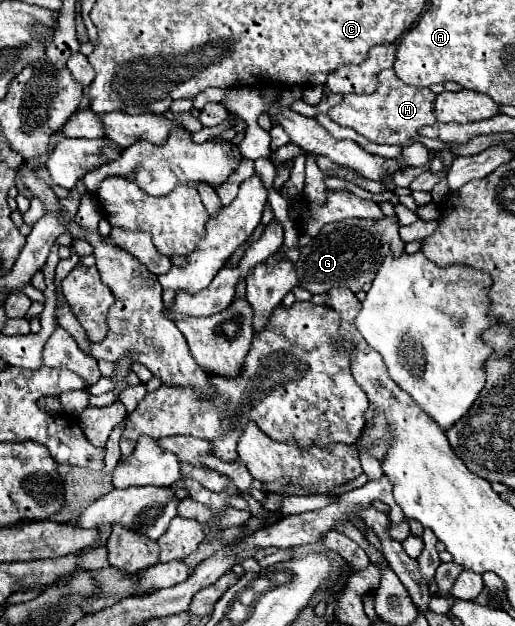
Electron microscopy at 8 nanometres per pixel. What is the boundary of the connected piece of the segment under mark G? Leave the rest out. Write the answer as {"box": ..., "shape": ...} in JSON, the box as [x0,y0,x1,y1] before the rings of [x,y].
{"box":[294,220,402,294],"shape":[[[340,220],[328,224],[312,238],[300,252],[300,260],[294,264],[298,284],[310,294],[324,294],[330,288],[346,286],[352,292],[360,292],[366,282],[372,282],[386,256],[402,254],[402,238],[398,236],[398,220]]]}

